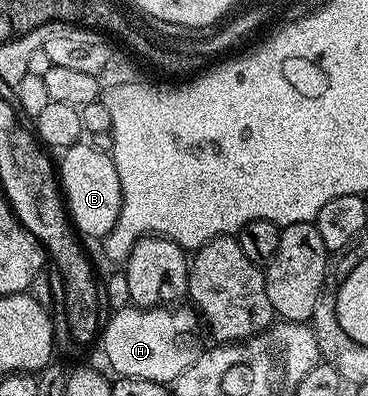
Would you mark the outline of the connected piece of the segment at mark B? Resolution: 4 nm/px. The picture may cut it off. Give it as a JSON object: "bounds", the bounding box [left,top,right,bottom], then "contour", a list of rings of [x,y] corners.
{"bounds":[58,143,122,238],"contour":[[[77,143],[63,150],[61,157],[64,158],[58,161],[58,180],[76,232],[85,238],[107,237],[122,211],[122,183],[112,154],[98,151],[91,143]]]}

